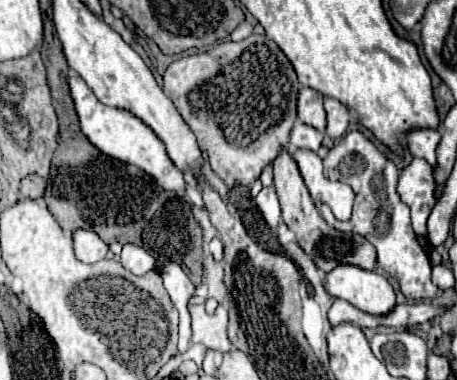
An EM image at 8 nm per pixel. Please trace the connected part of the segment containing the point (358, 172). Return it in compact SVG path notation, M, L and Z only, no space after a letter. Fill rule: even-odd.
M348 131L338 145L334 145L324 159L324 173L330 179L338 179L350 185L356 193L352 219L342 223L336 221L330 207L320 207L320 215L328 225L340 231L356 231L366 237L378 251L378 265L394 279L398 279L402 293L412 301L434 299L438 295L438 287L430 281L430 259L428 253L420 247L416 233L410 225L410 209L402 205L396 193L398 169L396 165L382 153L378 147L360 131Z

